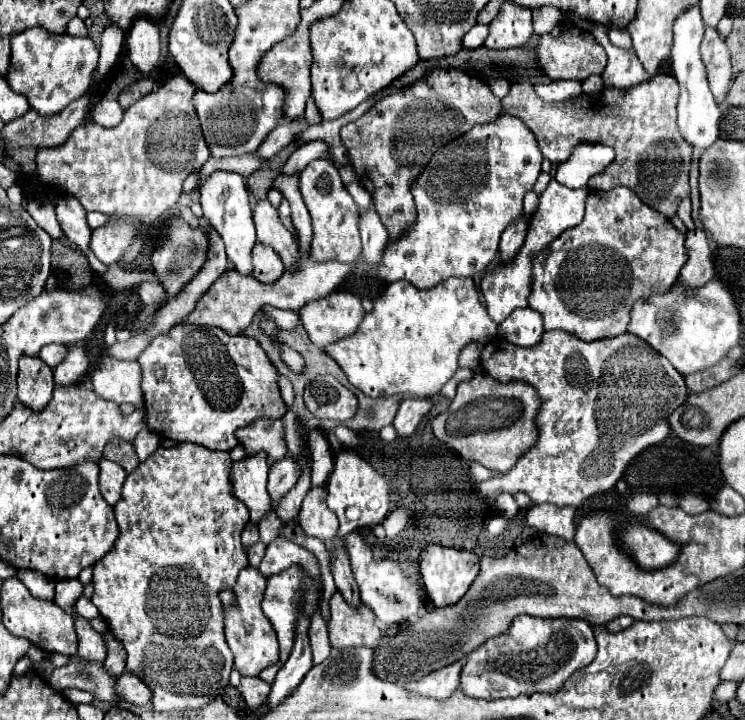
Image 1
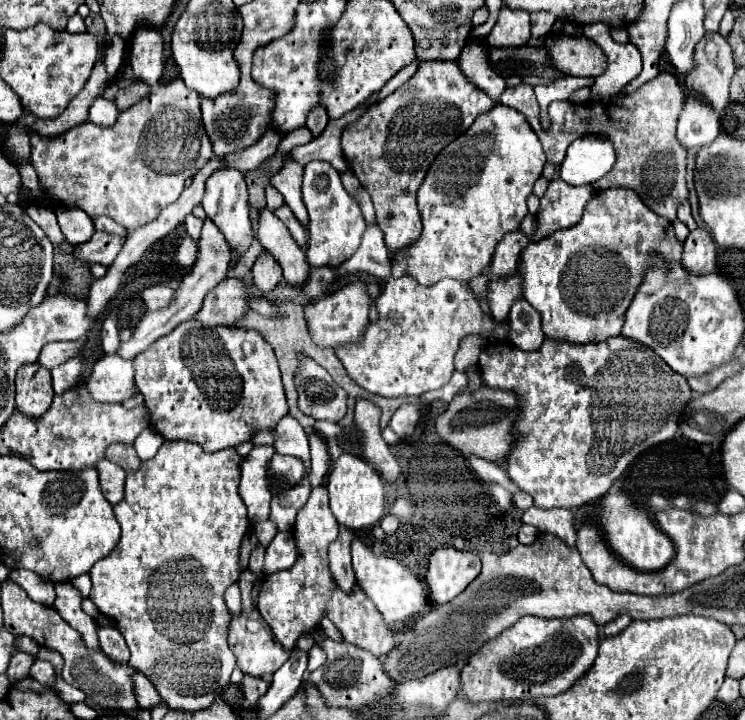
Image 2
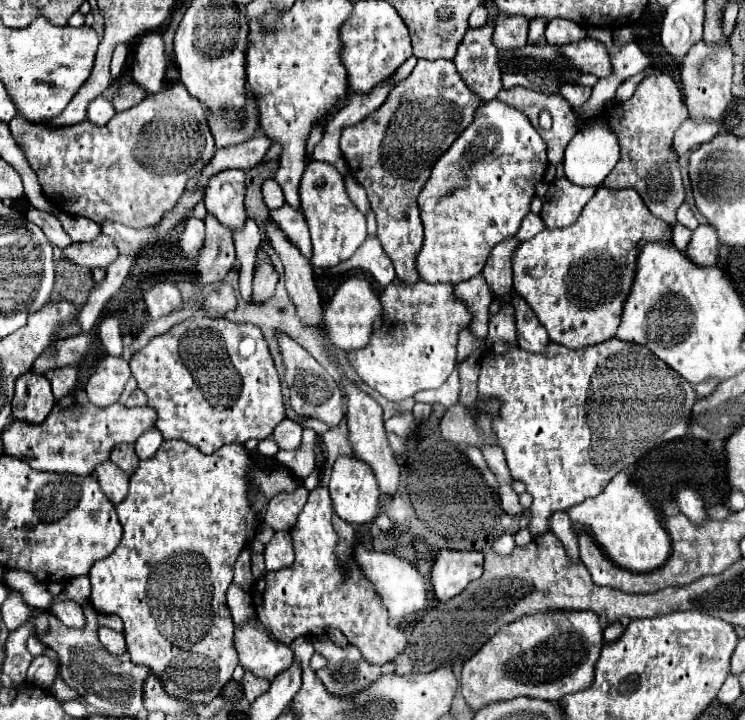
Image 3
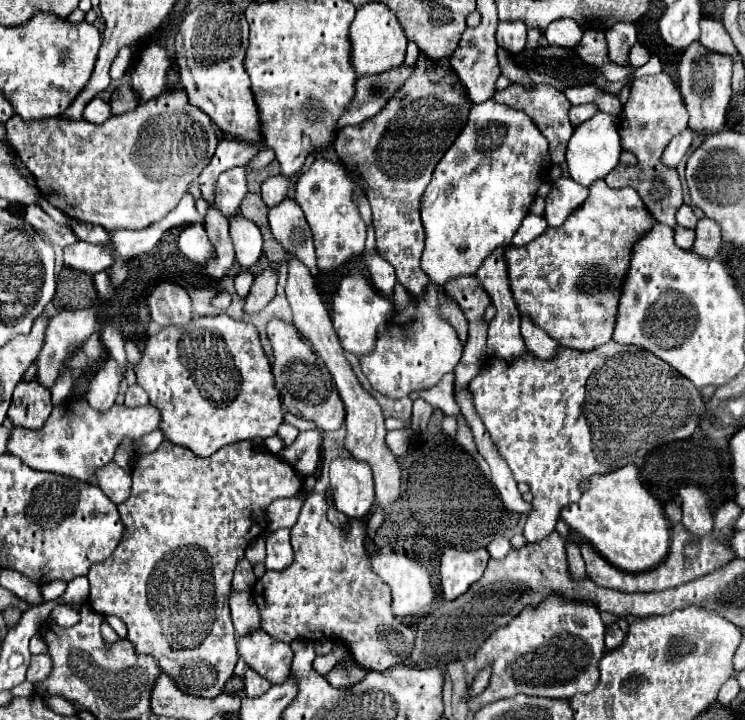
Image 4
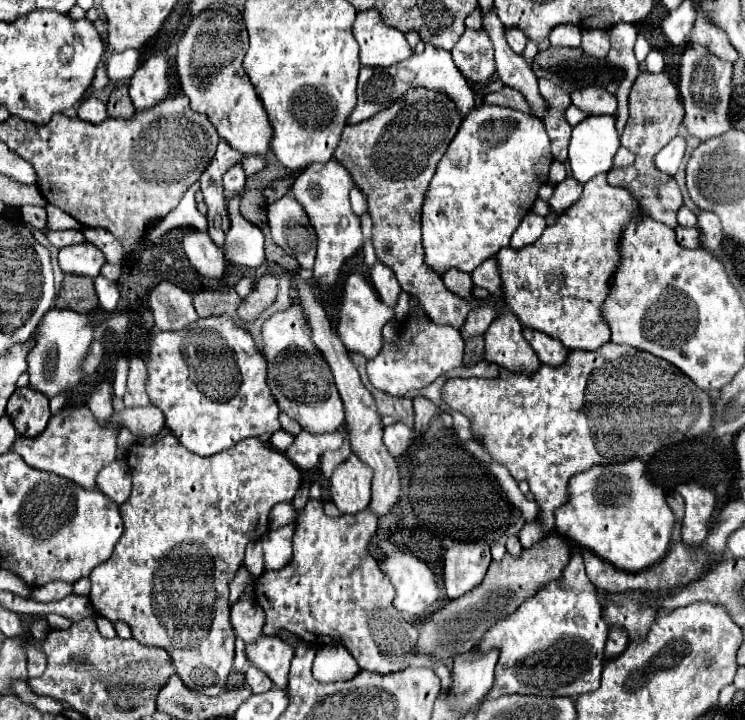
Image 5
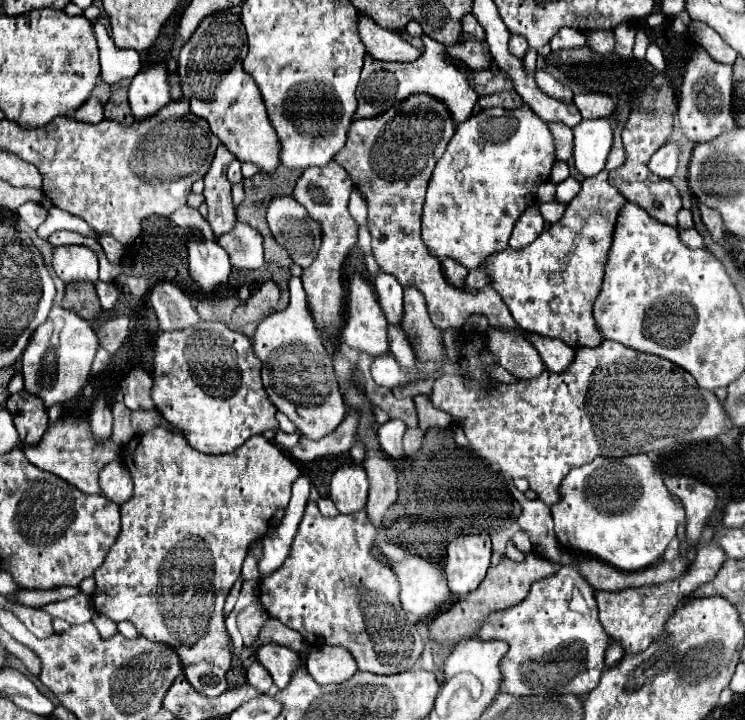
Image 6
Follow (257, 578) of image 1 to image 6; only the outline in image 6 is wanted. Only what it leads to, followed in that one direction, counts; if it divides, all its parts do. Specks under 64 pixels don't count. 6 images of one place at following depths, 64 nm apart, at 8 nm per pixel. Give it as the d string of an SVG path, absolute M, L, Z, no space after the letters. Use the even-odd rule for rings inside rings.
M264 644L256 652L256 660L260 660L264 664L264 668L270 672L274 684L280 690L288 686L294 672L304 668L304 660L296 652L292 652L286 646L280 646L280 644Z

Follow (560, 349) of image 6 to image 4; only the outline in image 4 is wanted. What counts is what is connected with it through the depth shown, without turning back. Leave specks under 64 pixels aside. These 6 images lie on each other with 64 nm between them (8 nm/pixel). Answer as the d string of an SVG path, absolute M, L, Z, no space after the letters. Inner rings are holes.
M522 316L522 336L526 342L526 348L540 360L552 360L558 354L560 344L556 340L552 340L542 328L538 328L536 324L530 322L530 318Z

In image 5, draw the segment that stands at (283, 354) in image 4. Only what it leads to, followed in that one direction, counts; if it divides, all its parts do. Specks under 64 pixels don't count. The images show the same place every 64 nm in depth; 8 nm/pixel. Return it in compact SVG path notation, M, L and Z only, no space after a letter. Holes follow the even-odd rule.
M298 298L292 300L288 310L272 314L264 322L264 326L262 326L262 354L268 360L268 388L274 396L274 400L278 402L282 412L286 412L292 420L296 420L302 426L302 430L312 432L312 434L326 434L326 432L334 432L336 428L340 428L344 424L344 406L342 406L338 388L332 380L332 374L326 366L322 352L312 342L312 330L310 330L308 318L304 316L304 308Z

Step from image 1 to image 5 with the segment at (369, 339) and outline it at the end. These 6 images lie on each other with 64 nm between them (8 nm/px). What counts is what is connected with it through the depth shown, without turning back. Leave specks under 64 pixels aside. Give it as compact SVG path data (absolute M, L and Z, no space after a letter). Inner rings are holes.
M424 314L418 318L406 318L398 328L396 342L384 342L380 354L366 364L370 382L392 396L402 396L412 388L424 388L438 376L462 366L464 340L452 326L432 324ZM428 324L428 326L426 326Z

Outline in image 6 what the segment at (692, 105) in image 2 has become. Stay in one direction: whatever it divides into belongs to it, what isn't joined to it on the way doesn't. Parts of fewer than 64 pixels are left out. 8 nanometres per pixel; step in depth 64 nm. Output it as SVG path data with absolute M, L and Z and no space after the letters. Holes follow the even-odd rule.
M664 144L658 152L652 154L648 162L648 170L658 174L660 178L674 176L678 166L678 146L676 144Z

